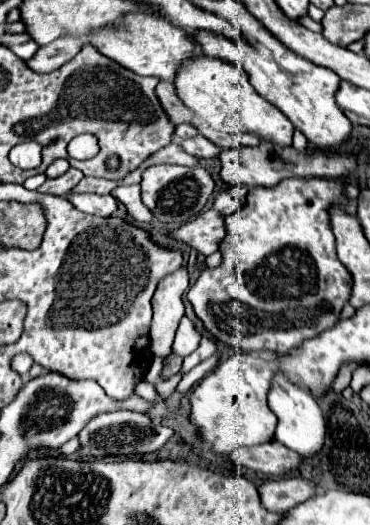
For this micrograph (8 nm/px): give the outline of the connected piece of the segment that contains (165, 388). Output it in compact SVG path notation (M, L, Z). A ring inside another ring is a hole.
M173 375L171 379L167 379L167 381L157 381L155 383L155 387L157 387L157 391L159 391L159 395L171 395L175 389L177 389L177 383L181 381L181 377L183 375Z

